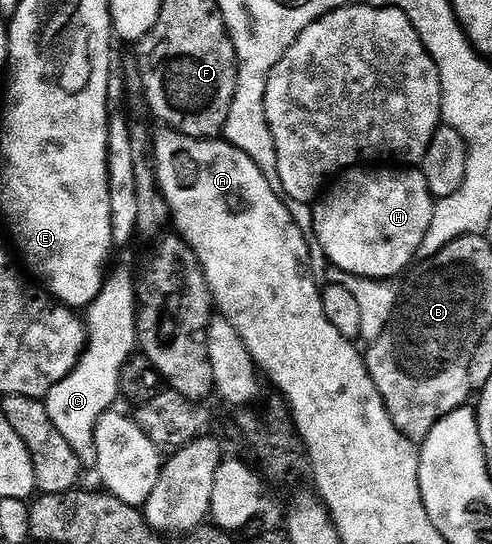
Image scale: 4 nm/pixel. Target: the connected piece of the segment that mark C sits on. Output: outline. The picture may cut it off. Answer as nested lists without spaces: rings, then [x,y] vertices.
[[[121,261],[110,270],[105,278],[105,285],[99,293],[99,297],[89,304],[86,313],[86,331],[89,334],[89,342],[86,343],[84,354],[81,355],[77,367],[48,391],[43,402],[48,411],[48,417],[55,424],[55,429],[63,434],[71,449],[75,450],[84,468],[91,469],[97,464],[95,453],[95,425],[99,417],[106,414],[116,406],[116,399],[120,398],[122,367],[138,348],[137,341],[137,279],[133,277],[133,265],[129,261]]]

